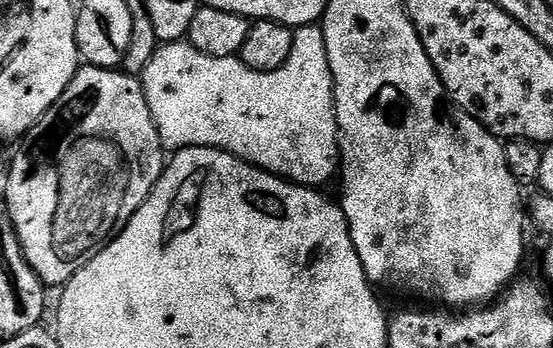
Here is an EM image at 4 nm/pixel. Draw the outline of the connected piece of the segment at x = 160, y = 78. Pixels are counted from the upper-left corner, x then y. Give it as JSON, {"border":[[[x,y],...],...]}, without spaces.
{"border":[[[319,24],[299,26],[294,32],[294,51],[290,51],[290,59],[286,59],[286,63],[282,67],[278,67],[278,71],[270,71],[269,73],[259,73],[246,67],[240,62],[239,56],[211,57],[206,55],[193,45],[188,44],[187,40],[161,44],[160,48],[156,50],[154,59],[150,59],[150,63],[142,75],[142,84],[146,103],[150,107],[150,115],[154,115],[160,144],[164,146],[165,150],[179,151],[194,147],[224,149],[228,153],[233,153],[238,159],[251,165],[257,165],[260,169],[266,170],[267,173],[272,173],[275,177],[283,177],[285,181],[292,181],[295,185],[324,187],[324,184],[331,177],[337,176],[340,163],[340,140],[336,138],[336,103],[332,87],[332,72],[326,55],[326,39],[324,38],[324,30]]]}

